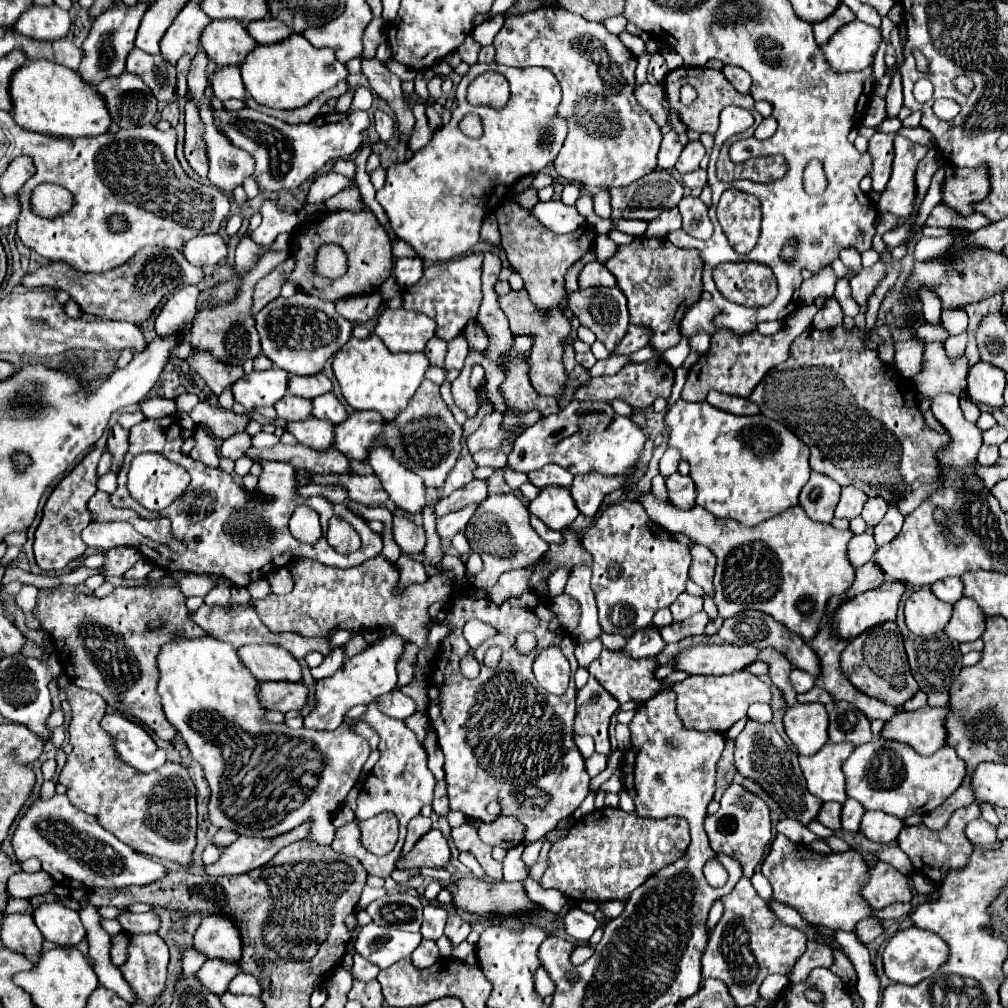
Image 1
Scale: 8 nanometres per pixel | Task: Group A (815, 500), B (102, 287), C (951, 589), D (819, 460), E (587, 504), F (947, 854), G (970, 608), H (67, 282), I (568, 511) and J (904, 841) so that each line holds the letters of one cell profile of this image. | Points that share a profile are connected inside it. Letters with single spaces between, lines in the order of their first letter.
A
B H
C
D
E
F J
G
I

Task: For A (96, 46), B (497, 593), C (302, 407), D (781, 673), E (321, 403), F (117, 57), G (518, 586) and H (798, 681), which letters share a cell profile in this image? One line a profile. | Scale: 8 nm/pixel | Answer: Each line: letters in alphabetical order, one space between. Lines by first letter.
A F
B G
C
D
E
H

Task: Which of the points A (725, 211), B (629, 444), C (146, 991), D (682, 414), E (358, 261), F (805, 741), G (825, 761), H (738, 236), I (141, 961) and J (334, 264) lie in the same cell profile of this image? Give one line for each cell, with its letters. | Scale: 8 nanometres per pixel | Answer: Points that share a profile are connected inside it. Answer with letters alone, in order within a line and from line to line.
A H
B
C I
D
E
F
G
J

